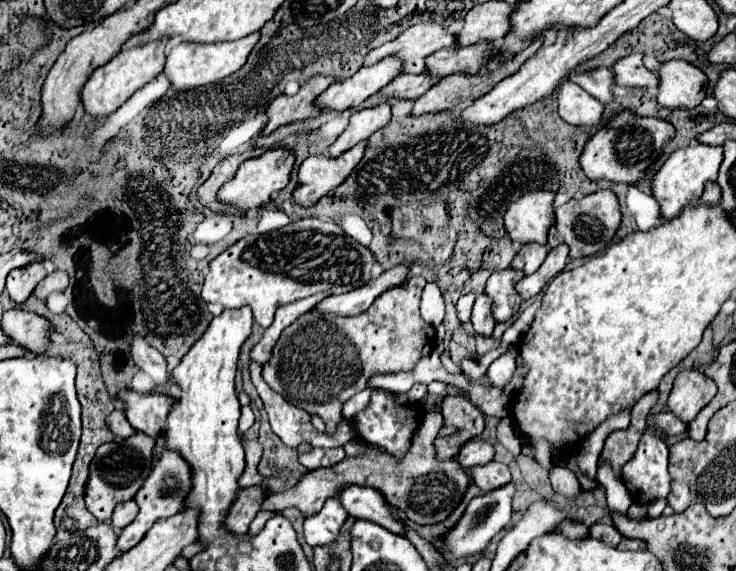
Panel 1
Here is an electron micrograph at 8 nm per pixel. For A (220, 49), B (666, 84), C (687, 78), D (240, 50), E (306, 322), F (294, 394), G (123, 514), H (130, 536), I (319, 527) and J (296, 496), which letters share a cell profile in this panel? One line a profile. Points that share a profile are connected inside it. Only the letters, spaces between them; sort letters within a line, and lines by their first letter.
A D
B C
E F
G
H
I
J

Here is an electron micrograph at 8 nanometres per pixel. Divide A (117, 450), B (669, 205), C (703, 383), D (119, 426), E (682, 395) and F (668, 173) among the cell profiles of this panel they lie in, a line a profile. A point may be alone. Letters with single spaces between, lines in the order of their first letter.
A
B F
C E
D

